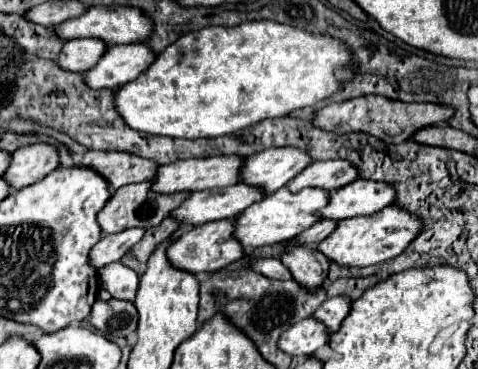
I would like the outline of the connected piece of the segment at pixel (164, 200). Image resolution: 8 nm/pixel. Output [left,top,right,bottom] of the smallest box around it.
[97,182,185,234]

